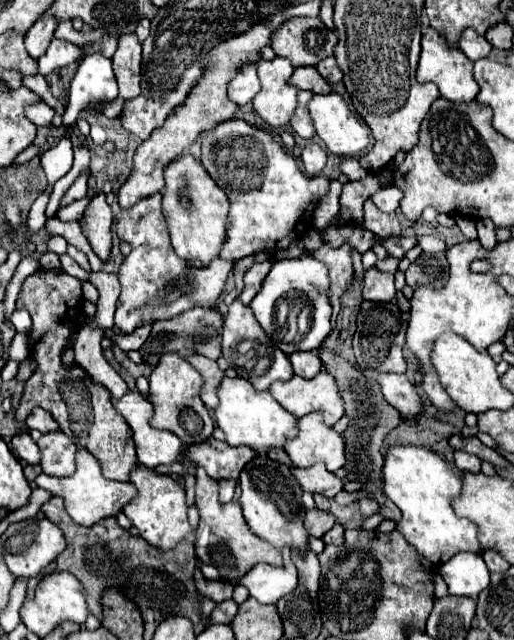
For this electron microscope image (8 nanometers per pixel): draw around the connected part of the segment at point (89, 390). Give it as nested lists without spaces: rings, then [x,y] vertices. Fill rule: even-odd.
[[[38,269],[22,283],[16,307],[26,309],[34,319],[28,345],[30,345],[30,357],[34,357],[38,363],[38,369],[26,381],[22,401],[16,409],[16,419],[24,423],[36,405],[44,407],[58,421],[64,435],[68,435],[78,447],[90,451],[98,459],[102,467],[102,475],[106,479],[128,481],[130,469],[138,461],[136,461],[132,431],[126,419],[114,409],[110,401],[112,397],[110,391],[88,379],[88,375],[80,367],[64,369],[60,359],[70,337],[80,327],[76,325],[76,319],[82,309],[82,283],[66,273]]]

